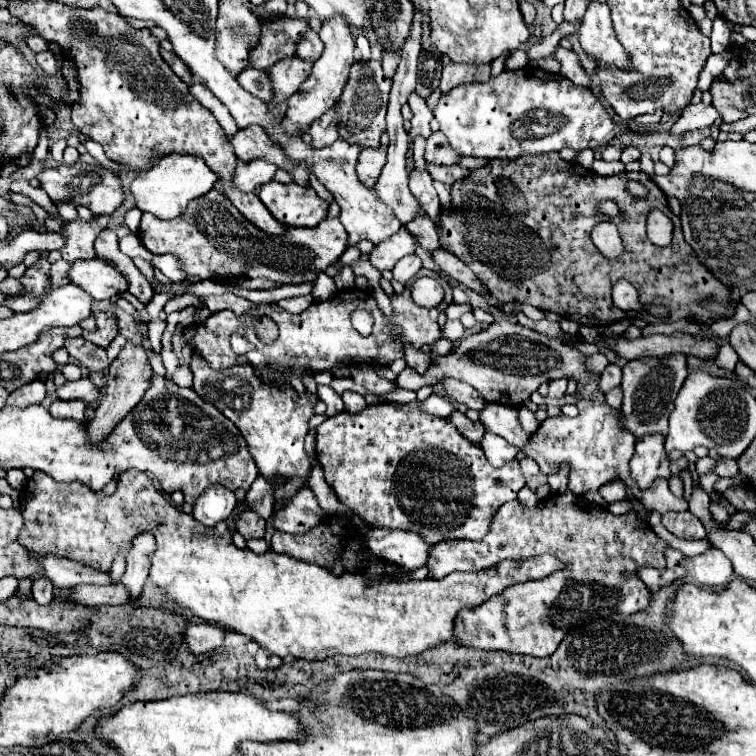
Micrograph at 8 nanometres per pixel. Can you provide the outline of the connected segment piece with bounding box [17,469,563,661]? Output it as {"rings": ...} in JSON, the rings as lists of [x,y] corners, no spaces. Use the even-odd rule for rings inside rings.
{"rings":[[[129,469],[119,477],[117,491],[113,495],[89,491],[89,487],[83,487],[83,483],[59,483],[43,471],[35,471],[35,475],[27,481],[23,489],[23,497],[25,525],[17,541],[29,551],[57,553],[77,563],[109,571],[115,555],[127,555],[137,535],[153,533],[157,539],[157,549],[149,555],[149,579],[163,591],[171,605],[175,605],[177,609],[189,609],[195,617],[203,619],[205,623],[243,633],[249,639],[257,641],[259,647],[263,647],[271,655],[295,655],[297,659],[307,661],[327,659],[337,653],[363,655],[375,651],[391,657],[423,653],[439,641],[449,641],[453,637],[453,619],[463,605],[477,607],[491,595],[503,593],[503,589],[507,589],[509,585],[525,583],[531,579],[543,579],[553,571],[561,569],[563,565],[551,555],[539,555],[525,561],[501,561],[477,573],[449,573],[439,581],[389,581],[365,587],[363,575],[333,575],[323,567],[293,559],[285,553],[275,553],[271,549],[263,555],[257,555],[251,549],[237,549],[225,523],[219,523],[215,527],[205,527],[203,523],[197,523],[191,513],[183,513],[171,501],[167,501],[163,493],[155,489],[151,477],[137,469]]]}

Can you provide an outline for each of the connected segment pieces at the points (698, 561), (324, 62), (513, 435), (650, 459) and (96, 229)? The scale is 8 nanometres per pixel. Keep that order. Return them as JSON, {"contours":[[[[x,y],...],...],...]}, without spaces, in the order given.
{"contours":[[[[707,549],[695,557],[683,557],[679,565],[683,565],[699,581],[699,585],[707,589],[727,587],[733,579],[733,565],[717,549]]],[[[335,15],[333,19],[325,19],[323,27],[319,31],[321,41],[325,43],[325,51],[323,55],[313,63],[313,73],[303,81],[303,85],[299,87],[299,91],[295,95],[289,97],[287,101],[287,113],[281,119],[281,127],[285,127],[285,131],[293,137],[301,137],[313,121],[317,121],[325,111],[329,111],[337,97],[343,91],[343,85],[347,81],[349,75],[349,67],[353,63],[353,51],[355,51],[355,39],[351,35],[351,27],[345,23],[345,19],[341,19],[339,15]]],[[[485,403],[485,407],[479,411],[479,421],[483,423],[485,431],[501,435],[519,449],[529,439],[529,435],[519,425],[517,407],[505,407],[501,403]]],[[[645,435],[635,443],[635,455],[631,457],[631,479],[641,491],[649,489],[649,485],[659,477],[671,479],[663,441],[665,439],[661,435]]],[[[99,215],[93,217],[91,221],[69,221],[63,225],[63,233],[59,233],[65,243],[59,249],[61,257],[69,263],[73,263],[75,259],[93,259],[95,251],[93,251],[93,243],[97,239],[97,235],[107,227],[109,217],[107,215]]]]}

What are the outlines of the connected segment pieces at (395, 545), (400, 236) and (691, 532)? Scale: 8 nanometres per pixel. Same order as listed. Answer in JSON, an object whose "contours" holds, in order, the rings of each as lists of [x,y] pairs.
{"contours":[[[[369,529],[365,535],[365,547],[369,547],[371,555],[403,569],[423,567],[429,555],[427,543],[415,531],[401,529]]],[[[399,229],[397,235],[375,245],[375,249],[369,255],[369,261],[383,273],[391,271],[399,259],[403,259],[413,251],[415,251],[415,237],[407,229]]],[[[689,511],[663,515],[663,525],[667,527],[667,531],[677,535],[679,539],[701,539],[703,523]]]]}

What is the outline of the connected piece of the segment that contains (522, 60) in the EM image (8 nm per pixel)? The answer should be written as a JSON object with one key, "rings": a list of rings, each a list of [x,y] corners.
{"rings":[[[523,49],[509,53],[509,57],[505,59],[505,69],[521,69],[525,65],[527,65],[527,55],[525,55]]]}

